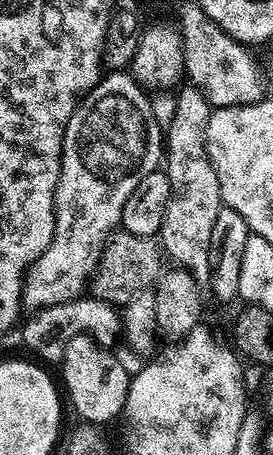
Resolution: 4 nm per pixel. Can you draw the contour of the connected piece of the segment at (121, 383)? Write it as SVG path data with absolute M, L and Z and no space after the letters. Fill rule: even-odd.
M80 335L72 339L65 348L65 357L60 364L59 370L65 378L65 387L63 383L63 391L73 402L73 407L82 415L84 422L89 425L102 425L101 423L109 423L113 418L120 416L125 410L125 398L129 392L130 372L125 372L125 367L119 360L113 356L114 352L107 347L100 347L94 339L90 339L87 335Z

